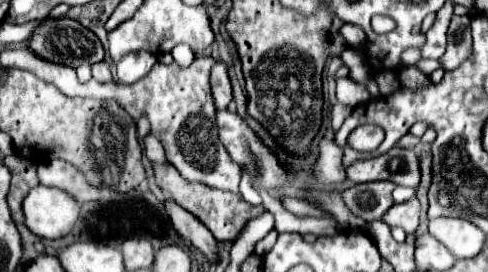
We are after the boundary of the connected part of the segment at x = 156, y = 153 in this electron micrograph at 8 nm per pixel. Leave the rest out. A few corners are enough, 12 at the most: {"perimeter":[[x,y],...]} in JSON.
{"perimeter":[[154,134],[144,138],[146,156],[152,162],[164,162],[164,148]]}

